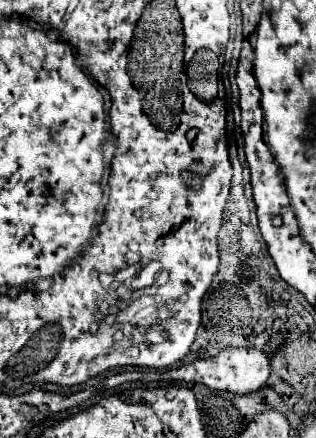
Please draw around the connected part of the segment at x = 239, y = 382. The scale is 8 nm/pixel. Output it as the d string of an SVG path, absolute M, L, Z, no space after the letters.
M243 345L243 347L229 347L219 351L215 357L207 357L207 359L197 359L189 365L183 365L179 369L169 369L169 371L157 371L157 379L163 381L193 381L193 383L205 383L211 389L223 389L223 391L231 391L231 393L251 393L257 391L265 385L267 377L269 377L269 357L265 351L251 347L251 345Z

